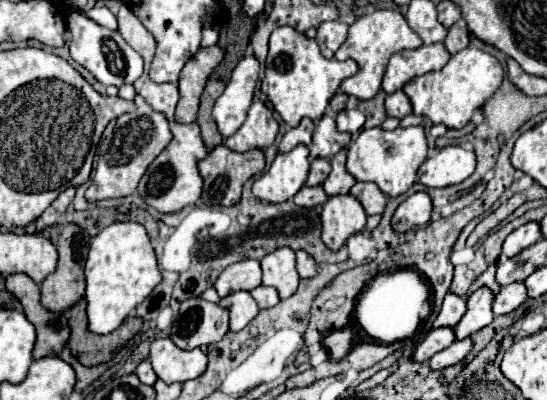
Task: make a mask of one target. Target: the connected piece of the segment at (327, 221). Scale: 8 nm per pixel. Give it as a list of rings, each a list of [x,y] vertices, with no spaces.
[[[351,194],[333,196],[323,204],[321,238],[333,252],[339,252],[349,236],[365,228],[365,210]]]

